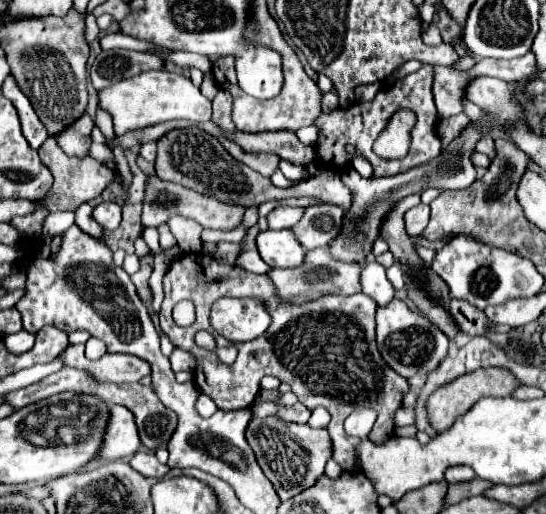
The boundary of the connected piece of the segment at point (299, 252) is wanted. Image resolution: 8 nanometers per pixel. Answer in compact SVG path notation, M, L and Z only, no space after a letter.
M289 229L261 231L255 243L261 259L269 267L299 267L303 263L305 251Z

